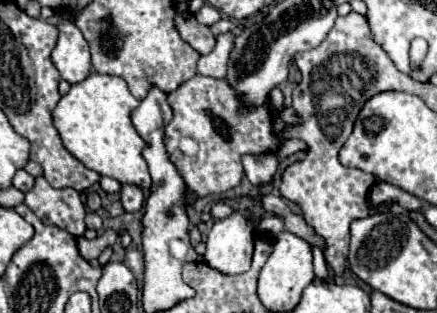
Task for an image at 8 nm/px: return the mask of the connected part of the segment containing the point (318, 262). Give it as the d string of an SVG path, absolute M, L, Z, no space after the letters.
M312 246L312 254L314 254L314 274L318 278L328 278L328 266L326 266L326 260L322 256L322 250L318 246Z

